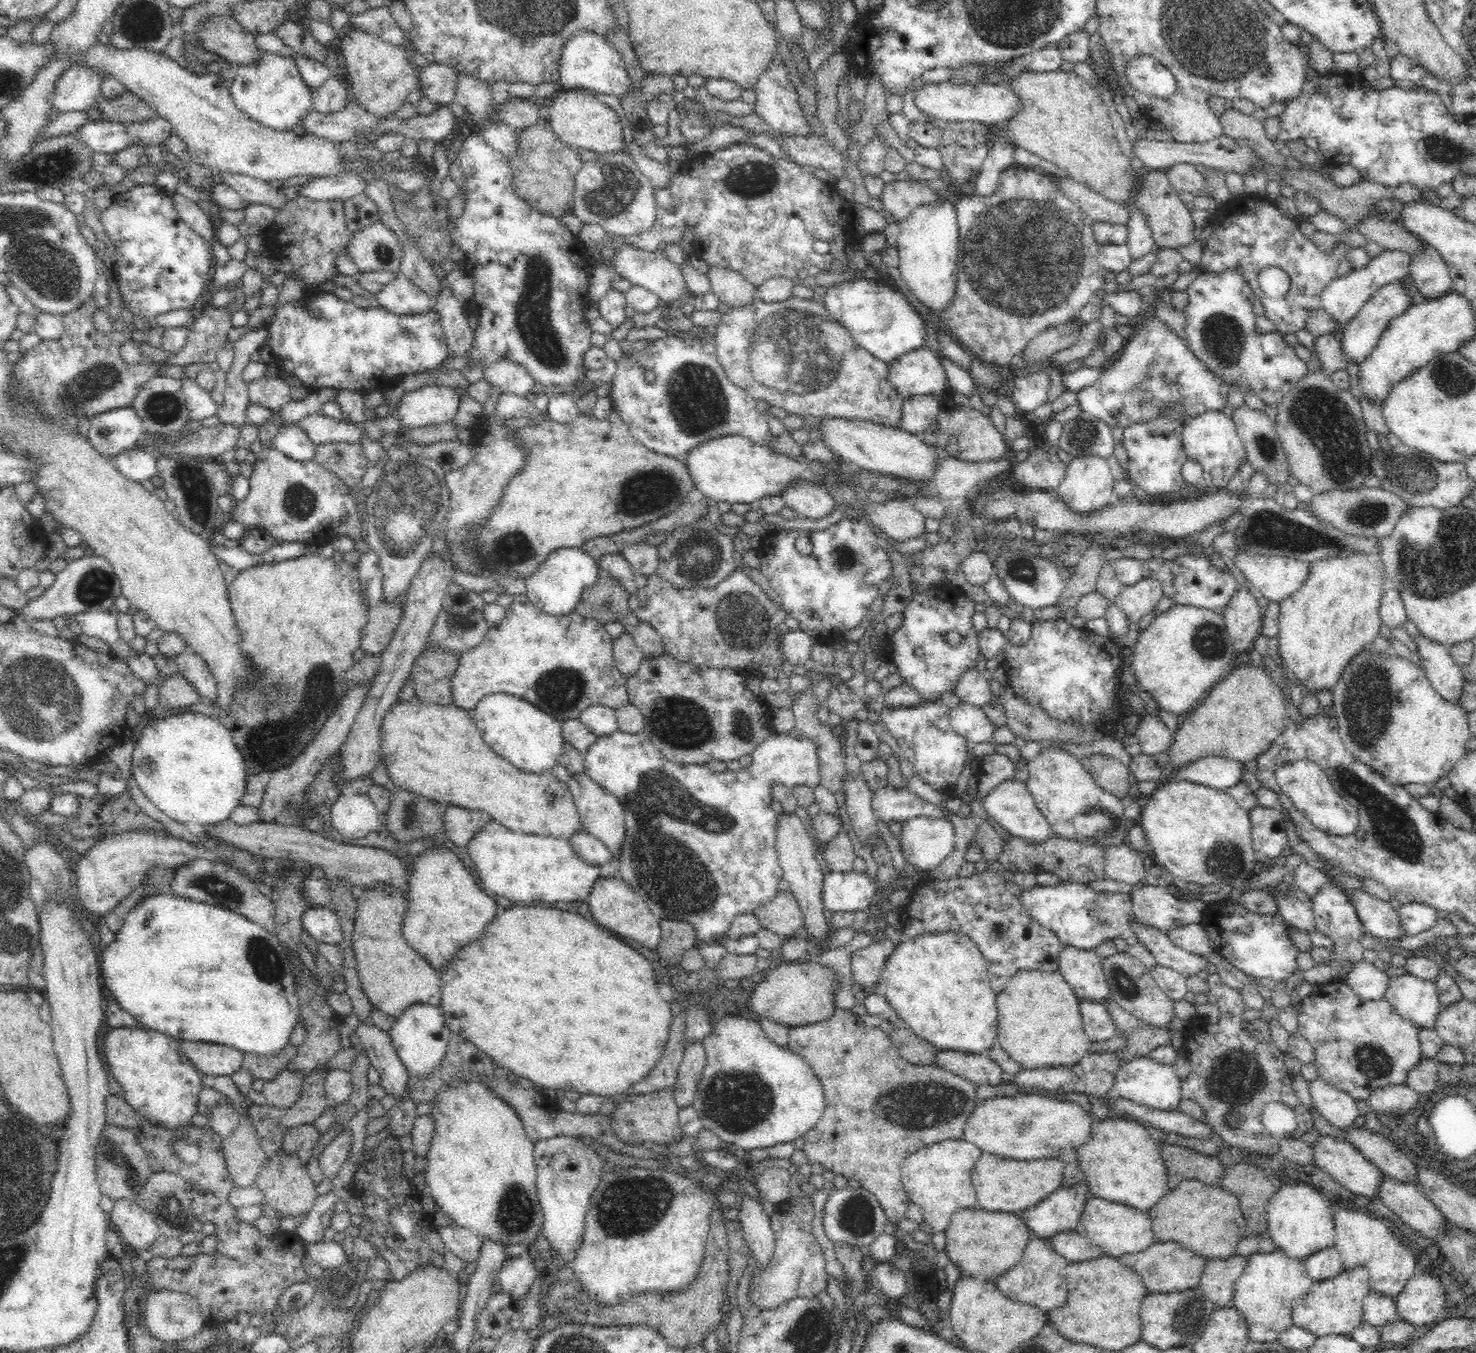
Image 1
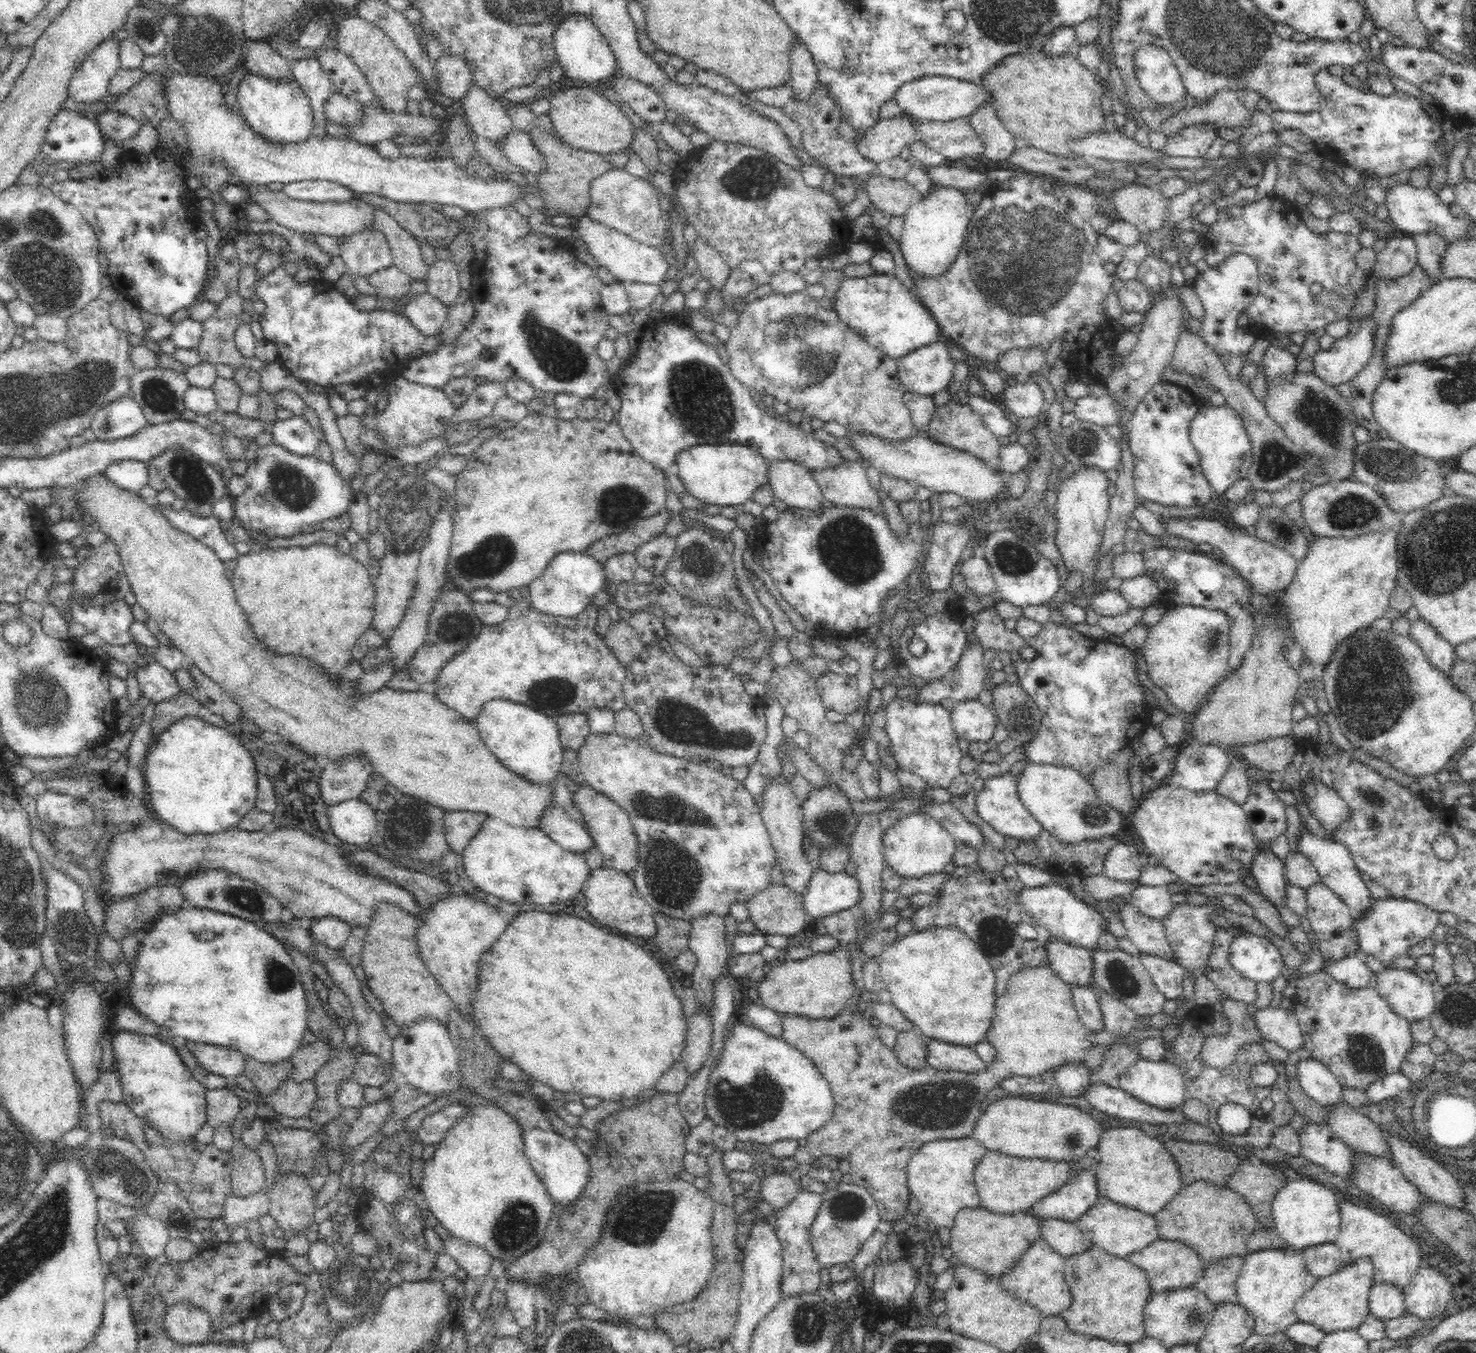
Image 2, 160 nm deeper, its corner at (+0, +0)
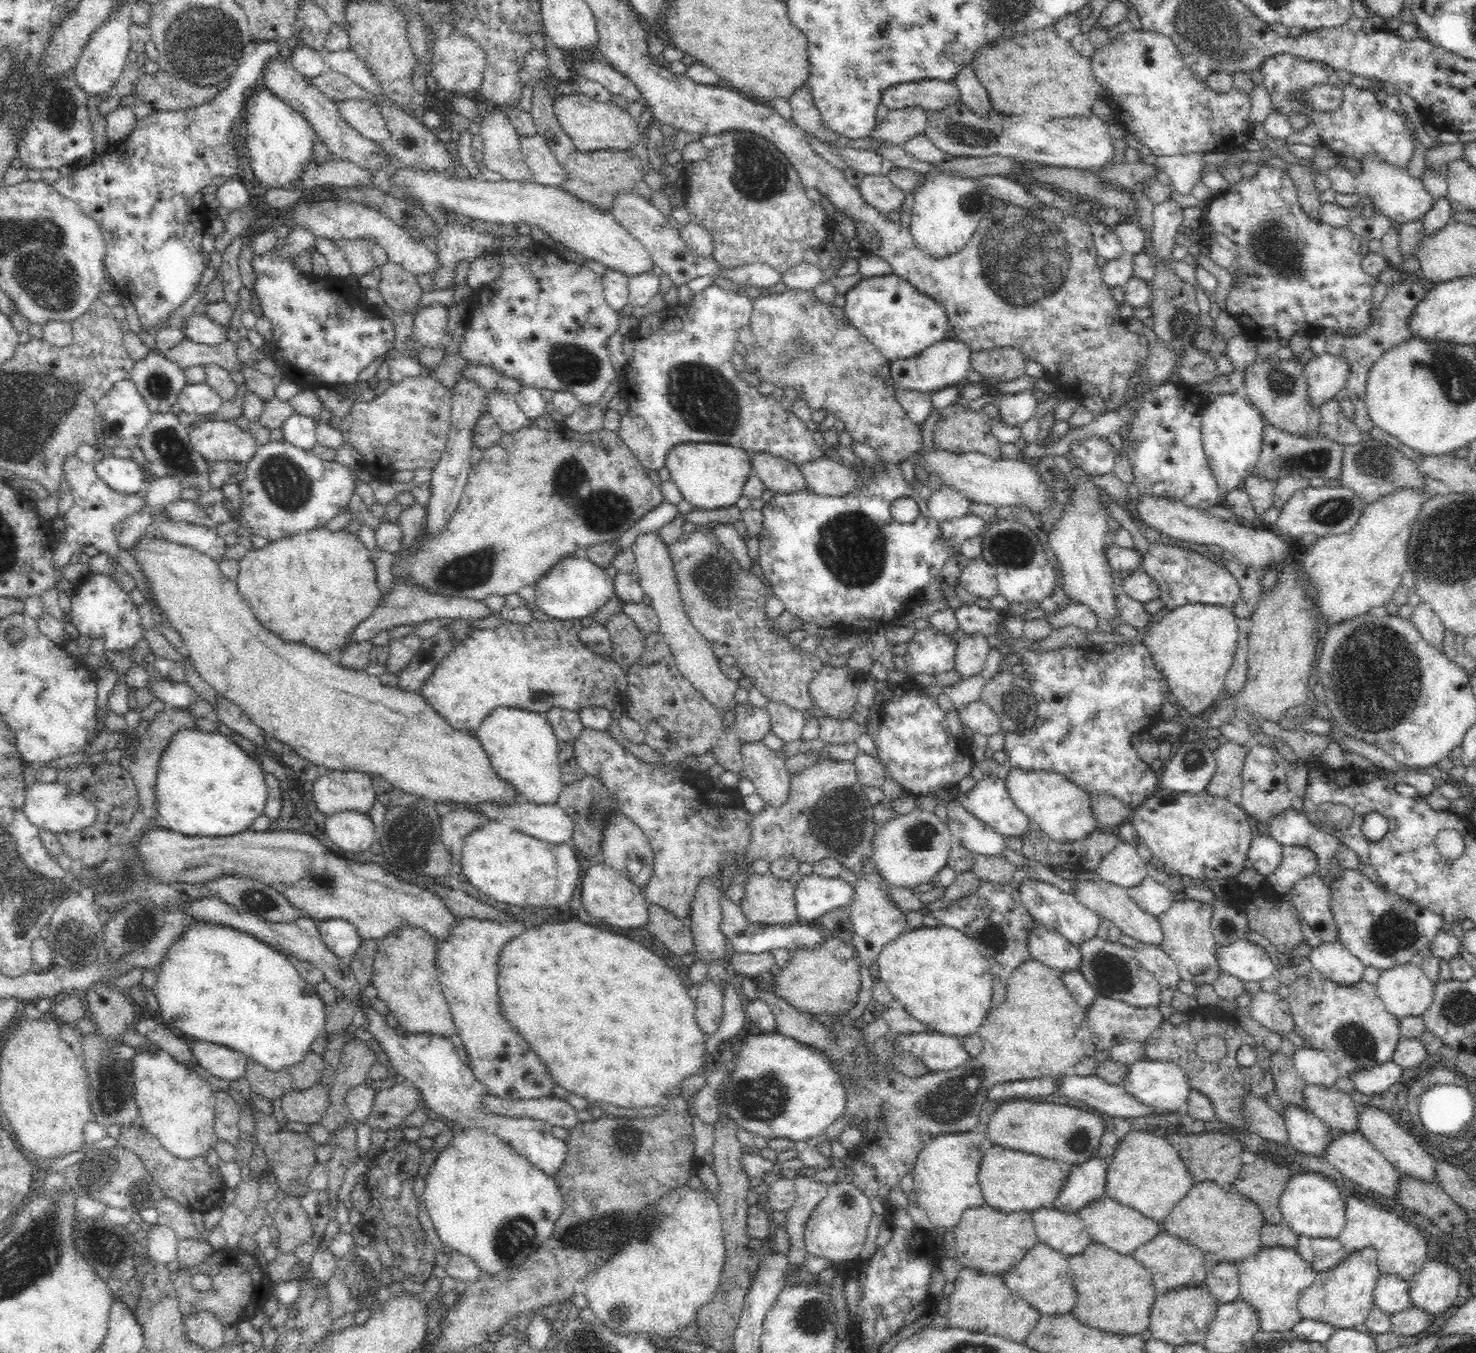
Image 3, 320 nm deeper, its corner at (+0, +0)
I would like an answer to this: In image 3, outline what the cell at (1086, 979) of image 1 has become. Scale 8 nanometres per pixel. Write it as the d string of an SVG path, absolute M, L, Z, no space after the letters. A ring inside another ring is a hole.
M1036 922L1030 937L1033 960L1053 968L1059 974L1080 971L1082 953L1061 934L1050 932Z

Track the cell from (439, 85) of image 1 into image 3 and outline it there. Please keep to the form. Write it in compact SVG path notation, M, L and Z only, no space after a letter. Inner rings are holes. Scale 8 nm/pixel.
M446 29L444 34L434 39L433 48L431 74L440 89L461 96L480 89L484 74L484 53L477 42L472 42L469 38L453 32L453 29Z

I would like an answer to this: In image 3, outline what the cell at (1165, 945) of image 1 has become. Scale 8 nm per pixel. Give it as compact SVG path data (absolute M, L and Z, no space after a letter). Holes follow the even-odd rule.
M1102 880L1100 882L1076 882L1073 894L1078 899L1078 902L1090 907L1090 910L1098 914L1100 918L1112 921L1122 931L1122 934L1138 940L1140 944L1158 947L1162 942L1163 932L1160 919L1148 914L1144 909L1140 909L1130 898L1127 889Z

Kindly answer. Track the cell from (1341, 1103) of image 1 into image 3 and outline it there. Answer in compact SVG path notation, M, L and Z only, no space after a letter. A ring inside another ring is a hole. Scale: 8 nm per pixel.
M1302 1047L1292 1058L1300 1079L1305 1080L1307 1084L1322 1089L1337 1087L1339 1072L1324 1053Z

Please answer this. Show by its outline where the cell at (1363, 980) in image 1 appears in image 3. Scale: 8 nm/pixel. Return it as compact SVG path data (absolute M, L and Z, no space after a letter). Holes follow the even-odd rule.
M1321 942L1308 958L1314 969L1334 982L1349 985L1362 980L1364 963L1341 942Z

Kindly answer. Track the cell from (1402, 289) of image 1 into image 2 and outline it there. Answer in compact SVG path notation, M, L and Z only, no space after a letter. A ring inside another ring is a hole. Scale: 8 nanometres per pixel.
M1374 314L1362 316L1362 318L1360 318L1360 316L1354 318L1354 320L1350 322L1350 326L1348 326L1346 336L1338 338L1330 349L1328 349L1328 354L1320 354L1320 350L1316 352L1313 357L1312 372L1334 385L1349 382L1350 379L1353 379L1356 374L1371 361L1372 354L1374 354L1377 344L1376 328L1378 328L1378 325L1376 324L1378 324L1378 321L1376 321Z

